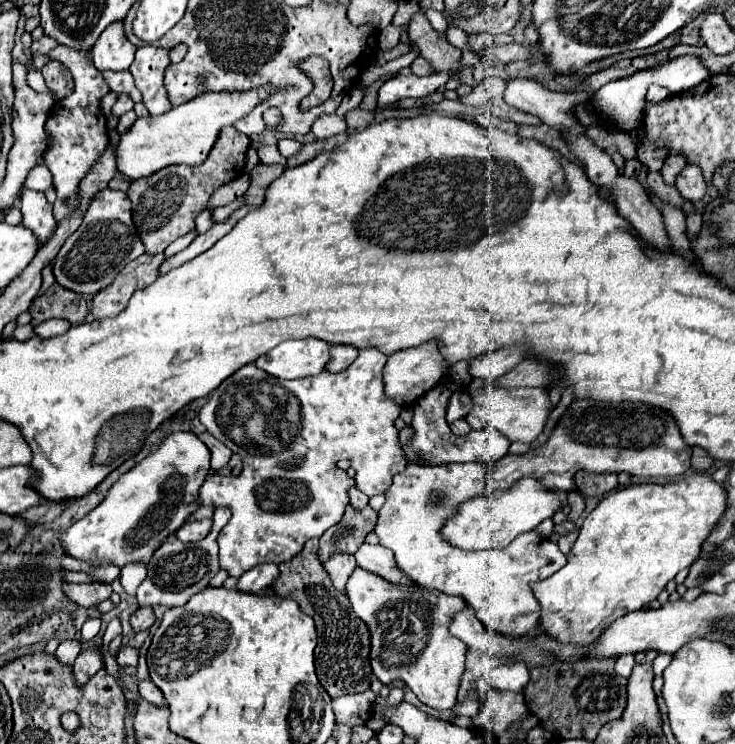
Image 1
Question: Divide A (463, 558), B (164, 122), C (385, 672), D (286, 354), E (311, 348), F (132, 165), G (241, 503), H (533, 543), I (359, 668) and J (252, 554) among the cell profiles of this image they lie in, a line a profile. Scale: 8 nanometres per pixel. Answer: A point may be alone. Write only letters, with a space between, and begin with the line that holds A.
A H
B F
C
D E
G J
I

